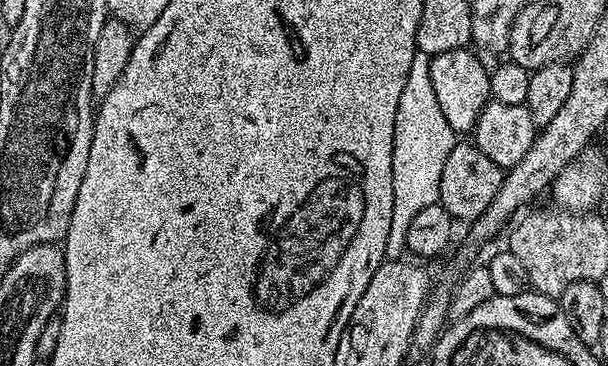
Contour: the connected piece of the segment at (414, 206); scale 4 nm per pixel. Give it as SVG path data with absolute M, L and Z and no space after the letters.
M418 52L413 56L413 68L409 68L409 80L401 92L401 104L397 104L397 120L393 136L393 224L389 228L389 240L385 244L387 258L399 260L408 253L409 224L417 212L438 202L441 188L441 168L453 152L457 133L449 126L433 92L430 76L431 58Z

